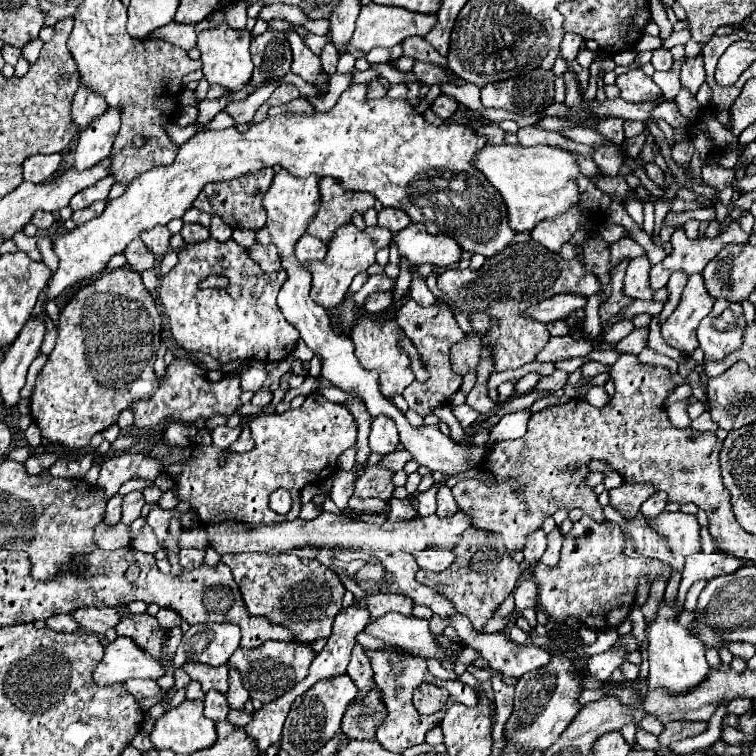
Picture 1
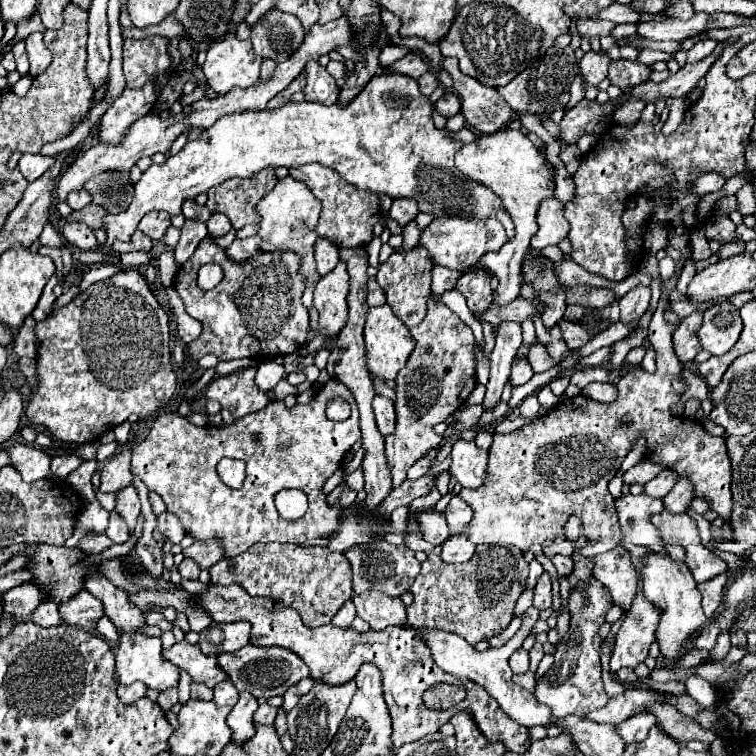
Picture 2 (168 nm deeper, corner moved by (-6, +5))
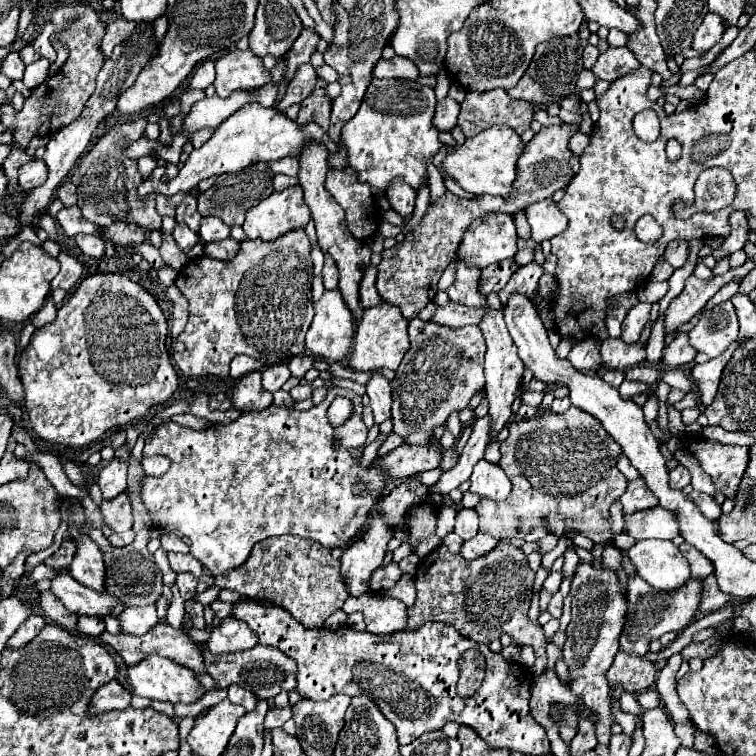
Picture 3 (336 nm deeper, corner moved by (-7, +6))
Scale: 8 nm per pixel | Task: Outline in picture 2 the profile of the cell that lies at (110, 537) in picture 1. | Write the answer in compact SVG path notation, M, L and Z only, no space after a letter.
M87 533L81 541L79 541L79 549L83 549L85 553L93 555L93 553L101 553L105 549L109 549L113 545L113 541L107 535L97 535L97 533Z

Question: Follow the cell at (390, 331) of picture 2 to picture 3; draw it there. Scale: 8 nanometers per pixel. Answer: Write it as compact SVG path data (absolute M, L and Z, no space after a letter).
M380 302L374 308L366 308L362 312L362 318L356 322L356 336L354 336L354 348L348 366L358 372L380 372L384 368L396 370L404 350L408 350L408 320L402 316L398 306L392 306L388 302Z

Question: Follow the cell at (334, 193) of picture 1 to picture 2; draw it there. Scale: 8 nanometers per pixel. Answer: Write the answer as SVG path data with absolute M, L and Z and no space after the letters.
M319 163L289 169L289 175L297 175L297 179L307 181L315 197L323 203L323 211L317 223L319 237L329 239L337 247L361 247L373 239L373 225L379 221L379 195L351 187L351 183L347 183L345 179L339 179L335 171Z

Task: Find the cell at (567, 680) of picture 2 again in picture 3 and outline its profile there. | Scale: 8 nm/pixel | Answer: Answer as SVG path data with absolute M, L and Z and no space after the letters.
M578 564L572 586L570 586L570 596L572 596L572 620L566 628L566 644L564 644L564 662L570 670L570 688L576 692L576 696L580 698L580 704L592 708L598 714L598 722L596 722L596 737L599 743L609 745L612 732L612 724L614 724L614 714L610 710L610 688L608 688L608 680L604 678L604 672L608 672L608 668L612 666L614 656L620 650L618 638L624 626L624 618L626 618L626 608L628 608L628 600L626 600L626 590L622 588L618 576L612 570L604 570L604 568L594 568L590 564Z

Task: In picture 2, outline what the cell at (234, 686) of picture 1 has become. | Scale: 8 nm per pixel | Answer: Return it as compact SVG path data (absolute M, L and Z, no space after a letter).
M239 693L239 701L233 705L227 717L227 725L233 731L235 743L243 743L255 733L255 727L253 727L255 709L257 709L257 699L251 693Z

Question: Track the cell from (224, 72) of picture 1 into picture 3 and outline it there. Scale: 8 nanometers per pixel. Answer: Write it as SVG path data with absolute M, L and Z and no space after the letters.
M234 50L222 56L216 62L216 94L228 98L234 90L256 90L272 82L270 74L264 74L266 68L262 60L250 50Z

